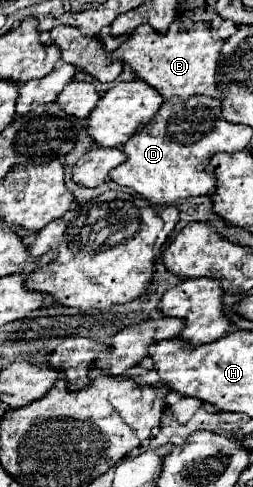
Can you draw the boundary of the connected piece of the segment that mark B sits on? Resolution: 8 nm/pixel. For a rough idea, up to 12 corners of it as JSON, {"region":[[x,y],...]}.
{"region":[[149,24],[111,54],[163,98],[221,98],[225,40],[211,26]]}

